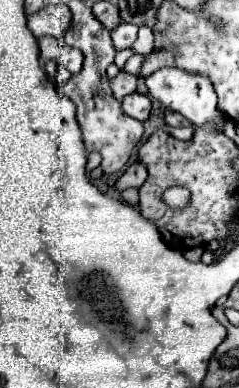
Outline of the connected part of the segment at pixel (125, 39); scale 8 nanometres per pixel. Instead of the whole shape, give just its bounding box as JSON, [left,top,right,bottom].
[111,24,137,50]

